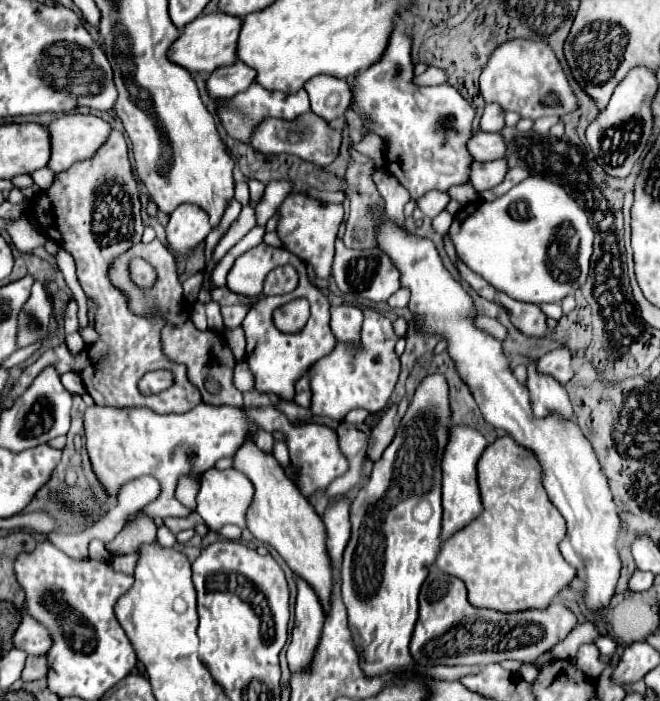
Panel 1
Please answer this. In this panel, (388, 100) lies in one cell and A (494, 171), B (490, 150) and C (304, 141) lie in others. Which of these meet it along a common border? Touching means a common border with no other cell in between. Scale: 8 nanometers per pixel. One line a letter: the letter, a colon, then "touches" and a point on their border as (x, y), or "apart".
A: touches (469, 171)
B: touches (467, 147)
C: apart

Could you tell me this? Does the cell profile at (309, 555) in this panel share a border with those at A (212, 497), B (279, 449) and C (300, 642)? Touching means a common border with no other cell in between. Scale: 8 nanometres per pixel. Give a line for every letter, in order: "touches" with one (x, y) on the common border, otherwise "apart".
A: touches (252, 493)
B: touches (278, 461)
C: touches (314, 590)

